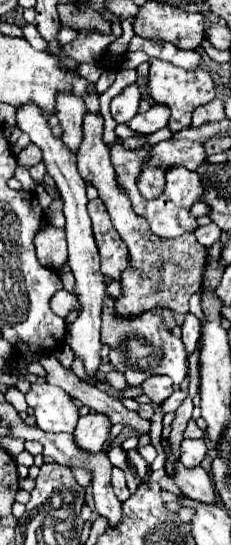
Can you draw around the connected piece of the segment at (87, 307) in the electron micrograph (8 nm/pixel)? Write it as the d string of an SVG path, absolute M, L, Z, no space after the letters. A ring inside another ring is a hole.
M23 105L17 109L17 127L25 133L29 133L31 143L35 143L43 151L43 163L47 167L47 173L55 179L57 189L63 197L63 213L67 219L65 233L67 233L67 243L69 243L69 267L75 275L75 297L79 301L79 317L71 327L67 329L65 341L71 345L73 353L83 361L85 371L91 379L97 381L97 369L101 365L101 311L103 311L103 301L105 301L105 283L103 283L103 273L99 271L99 253L93 241L93 231L91 231L91 219L87 215L87 195L85 195L85 181L77 173L77 161L69 153L69 149L61 143L61 139L51 135L51 129L47 127L47 119L41 115L41 111L35 105Z

